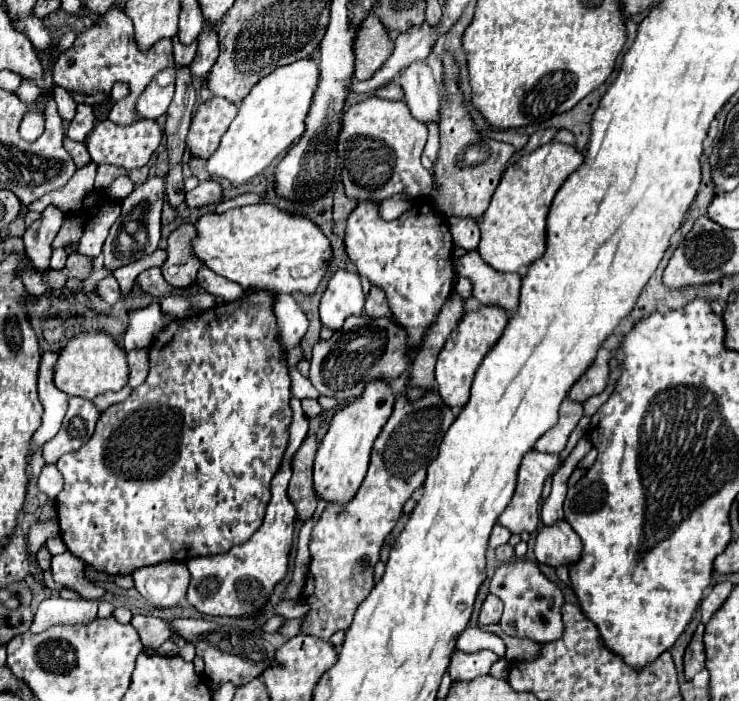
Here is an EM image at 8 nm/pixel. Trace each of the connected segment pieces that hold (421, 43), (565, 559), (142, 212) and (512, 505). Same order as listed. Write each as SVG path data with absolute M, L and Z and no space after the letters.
M429 23L417 25L417 29L409 29L409 33L401 33L395 39L395 47L391 57L377 69L377 73L367 81L353 81L349 85L351 93L373 93L381 85L389 83L395 75L399 75L401 69L409 67L413 61L421 61L429 55L429 49L433 45L433 27Z
M557 521L557 525L543 525L537 531L533 551L539 563L547 563L551 567L567 565L577 561L581 555L581 539L573 533L567 521Z
M155 175L149 177L145 183L137 185L133 189L133 193L121 203L121 215L119 219L113 223L109 237L103 245L103 253L105 253L105 267L109 271L113 271L115 267L133 263L137 259L143 259L145 255L153 253L159 247L159 239L161 239L161 207L165 203L165 185L163 185L165 177Z
M537 451L525 453L519 465L513 499L509 501L507 509L499 515L497 523L507 527L511 533L533 533L539 523L539 501L543 483L549 475L559 469L559 465L559 455L547 455Z

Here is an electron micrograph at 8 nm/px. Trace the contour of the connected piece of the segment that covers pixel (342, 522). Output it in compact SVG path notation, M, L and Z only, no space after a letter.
M435 391L415 403L409 403L405 395L395 401L385 429L375 439L369 471L355 497L345 505L329 503L313 527L309 541L311 563L301 593L301 601L309 605L309 611L301 617L301 633L329 641L333 633L349 629L355 609L375 585L375 565L383 541L399 521L403 503L423 485L427 467L437 457L437 447L453 421L453 411L443 405Z

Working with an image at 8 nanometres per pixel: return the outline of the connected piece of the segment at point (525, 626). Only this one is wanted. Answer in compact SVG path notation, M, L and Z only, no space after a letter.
M511 561L503 563L495 569L491 577L491 593L497 595L503 605L503 617L499 625L507 635L513 637L527 637L537 643L555 641L563 633L563 621L561 621L561 605L563 605L563 593L555 583L551 583L533 561Z

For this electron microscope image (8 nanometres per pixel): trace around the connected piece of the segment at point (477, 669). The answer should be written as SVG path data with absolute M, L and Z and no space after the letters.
M455 651L449 667L449 675L453 681L473 681L479 675L487 675L491 671L491 665L501 659L505 657L499 657L491 651L479 651L471 655L463 651Z

